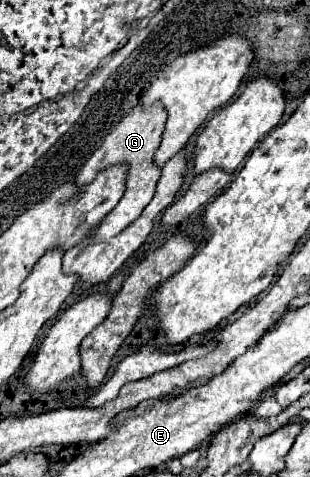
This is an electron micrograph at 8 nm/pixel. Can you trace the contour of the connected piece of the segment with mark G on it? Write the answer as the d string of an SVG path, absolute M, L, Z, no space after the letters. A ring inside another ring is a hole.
M155 104L151 108L141 108L137 106L135 110L131 110L121 122L119 126L105 138L105 142L101 144L101 148L97 148L91 158L83 164L83 168L79 170L75 184L77 186L85 186L91 184L95 180L95 176L115 164L125 164L127 170L127 188L123 198L119 200L119 204L113 208L113 212L109 216L103 218L103 222L99 224L97 232L91 236L93 242L105 242L111 236L117 236L123 228L127 228L133 220L137 220L143 212L143 208L151 202L153 194L155 194L155 184L161 176L161 170L153 166L153 154L157 150L157 146L161 144L161 134L165 128L165 120L167 120L167 112L163 110L163 106Z

